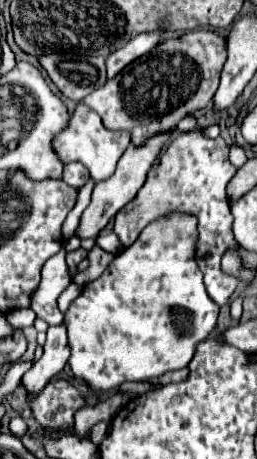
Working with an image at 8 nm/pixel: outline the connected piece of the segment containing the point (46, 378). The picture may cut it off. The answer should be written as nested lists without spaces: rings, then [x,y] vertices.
[[[50,326],[46,344],[44,344],[44,356],[32,364],[32,368],[22,376],[22,388],[28,396],[38,396],[50,382],[52,376],[60,374],[64,366],[68,364],[70,348],[66,340],[66,328]]]

